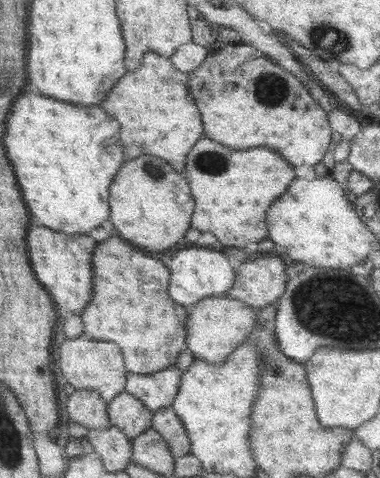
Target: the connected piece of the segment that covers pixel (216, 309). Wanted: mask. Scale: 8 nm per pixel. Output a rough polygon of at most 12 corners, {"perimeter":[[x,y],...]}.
{"perimeter":[[229,296],[191,309],[187,344],[223,364],[247,342],[258,310]]}

